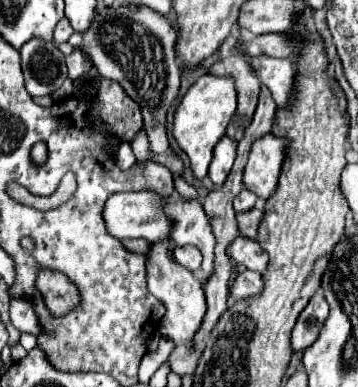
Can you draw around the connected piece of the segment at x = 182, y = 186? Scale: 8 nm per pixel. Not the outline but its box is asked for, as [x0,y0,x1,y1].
[174,176,202,200]

